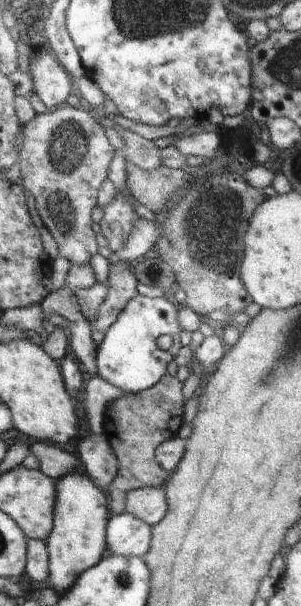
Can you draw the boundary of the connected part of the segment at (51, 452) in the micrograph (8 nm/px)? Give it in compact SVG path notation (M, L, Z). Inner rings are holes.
M46 441L35 442L30 446L30 452L38 458L40 471L53 481L67 472L79 470L73 454L59 448L58 445Z

